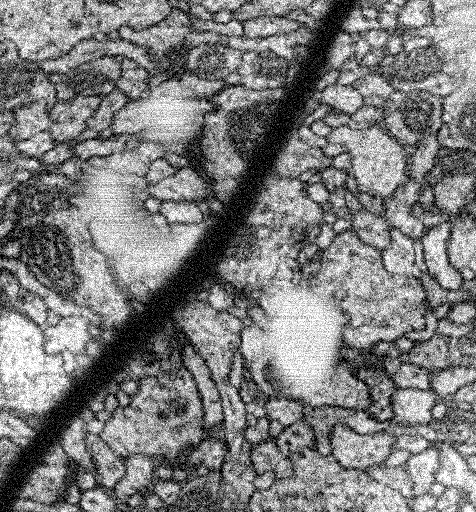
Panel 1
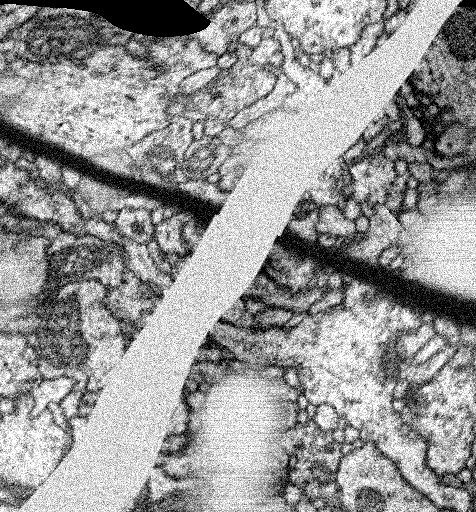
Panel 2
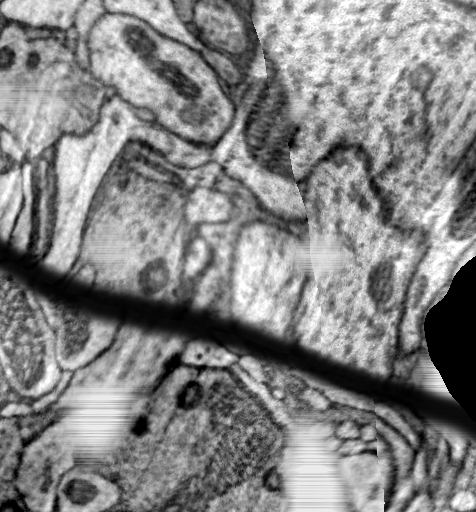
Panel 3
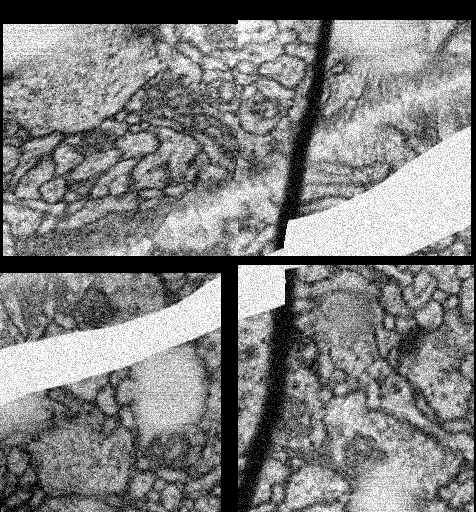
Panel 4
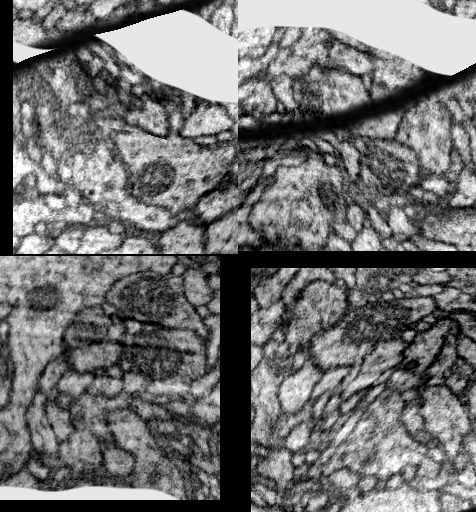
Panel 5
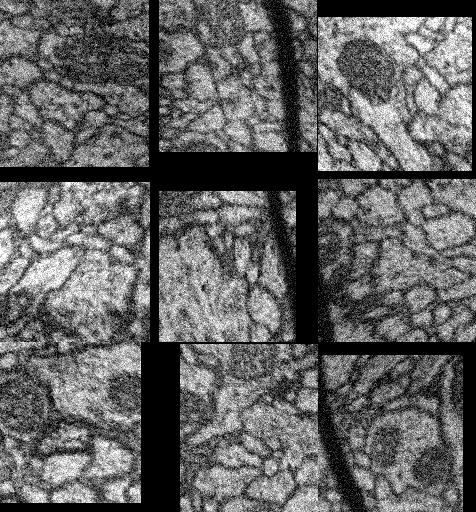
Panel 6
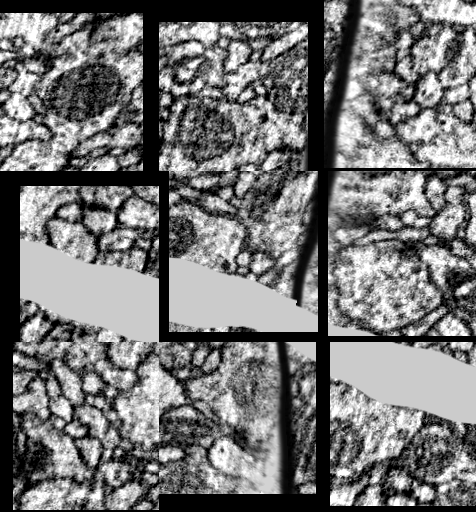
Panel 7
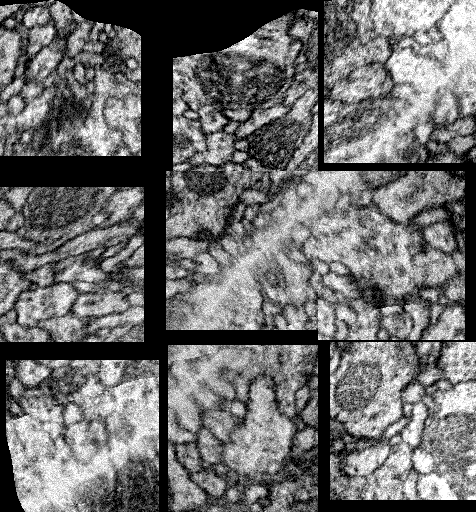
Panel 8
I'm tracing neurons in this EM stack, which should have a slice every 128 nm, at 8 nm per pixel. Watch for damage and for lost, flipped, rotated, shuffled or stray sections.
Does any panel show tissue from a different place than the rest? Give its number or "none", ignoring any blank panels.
3

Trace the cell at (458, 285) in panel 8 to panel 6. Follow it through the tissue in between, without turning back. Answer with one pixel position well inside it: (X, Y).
(30, 202)

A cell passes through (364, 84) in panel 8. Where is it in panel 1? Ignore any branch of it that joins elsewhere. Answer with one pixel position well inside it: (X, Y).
(263, 28)

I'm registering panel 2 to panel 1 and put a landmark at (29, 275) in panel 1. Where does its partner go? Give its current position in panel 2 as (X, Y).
(38, 339)

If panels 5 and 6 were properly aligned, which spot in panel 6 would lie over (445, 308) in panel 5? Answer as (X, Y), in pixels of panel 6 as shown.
(20, 50)

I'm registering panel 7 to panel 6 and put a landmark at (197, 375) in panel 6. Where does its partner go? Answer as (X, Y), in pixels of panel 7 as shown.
(306, 391)

